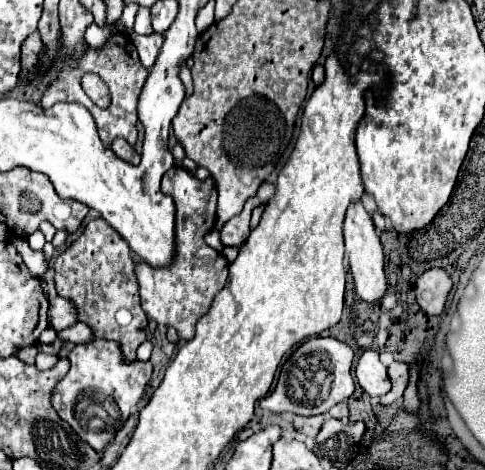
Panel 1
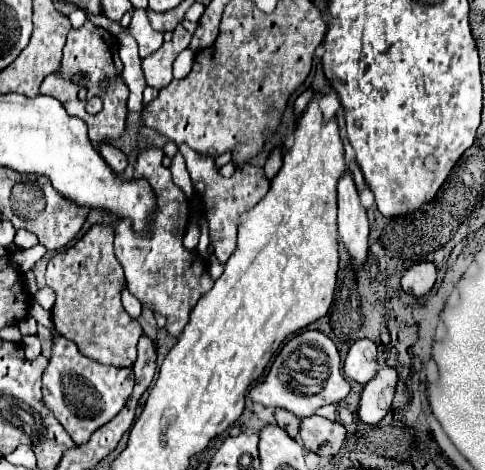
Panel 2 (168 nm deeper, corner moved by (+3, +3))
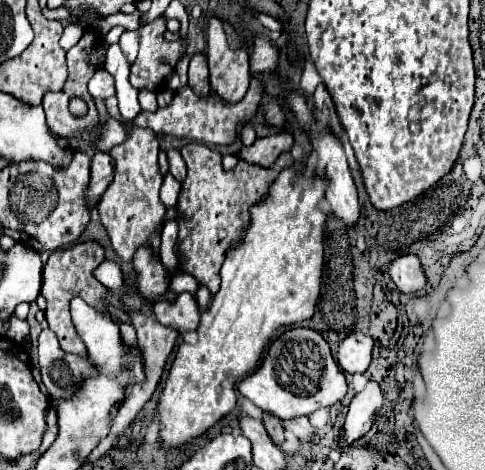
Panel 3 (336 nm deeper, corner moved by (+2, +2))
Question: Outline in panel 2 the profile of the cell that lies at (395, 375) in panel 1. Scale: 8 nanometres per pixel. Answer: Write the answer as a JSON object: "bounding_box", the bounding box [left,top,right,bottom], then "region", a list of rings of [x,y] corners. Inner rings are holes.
{"bounding_box":[358,367,398,425],"region":[[[384,367],[374,379],[368,381],[368,385],[364,385],[358,403],[358,419],[362,423],[376,425],[390,411],[396,381],[398,373],[390,367]]]}

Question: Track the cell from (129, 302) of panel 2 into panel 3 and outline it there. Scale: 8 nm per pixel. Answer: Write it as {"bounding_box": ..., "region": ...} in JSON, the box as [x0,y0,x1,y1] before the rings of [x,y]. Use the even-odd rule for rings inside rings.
{"bounding_box":[95,258,123,292],"region":[[[107,258],[97,270],[95,270],[95,278],[101,280],[101,284],[105,284],[109,290],[121,292],[123,290],[123,274],[119,264],[115,264],[111,258]]]}

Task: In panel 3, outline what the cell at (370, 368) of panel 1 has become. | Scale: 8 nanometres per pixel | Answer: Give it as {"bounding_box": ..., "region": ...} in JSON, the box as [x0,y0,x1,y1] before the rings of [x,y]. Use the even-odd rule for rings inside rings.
{"bounding_box":[337,332,373,374],"region":[[[353,332],[339,344],[337,362],[349,374],[363,374],[371,364],[371,352],[373,338],[361,332]]]}

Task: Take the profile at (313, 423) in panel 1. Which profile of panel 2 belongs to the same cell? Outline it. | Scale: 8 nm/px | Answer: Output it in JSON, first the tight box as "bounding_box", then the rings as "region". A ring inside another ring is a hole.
{"bounding_box":[274,409,300,437],"region":[[[276,409],[274,417],[276,417],[276,425],[280,425],[284,431],[288,431],[290,437],[298,435],[298,431],[300,431],[298,423],[300,423],[300,419],[296,415],[292,415],[292,413],[284,411],[284,409]]]}

